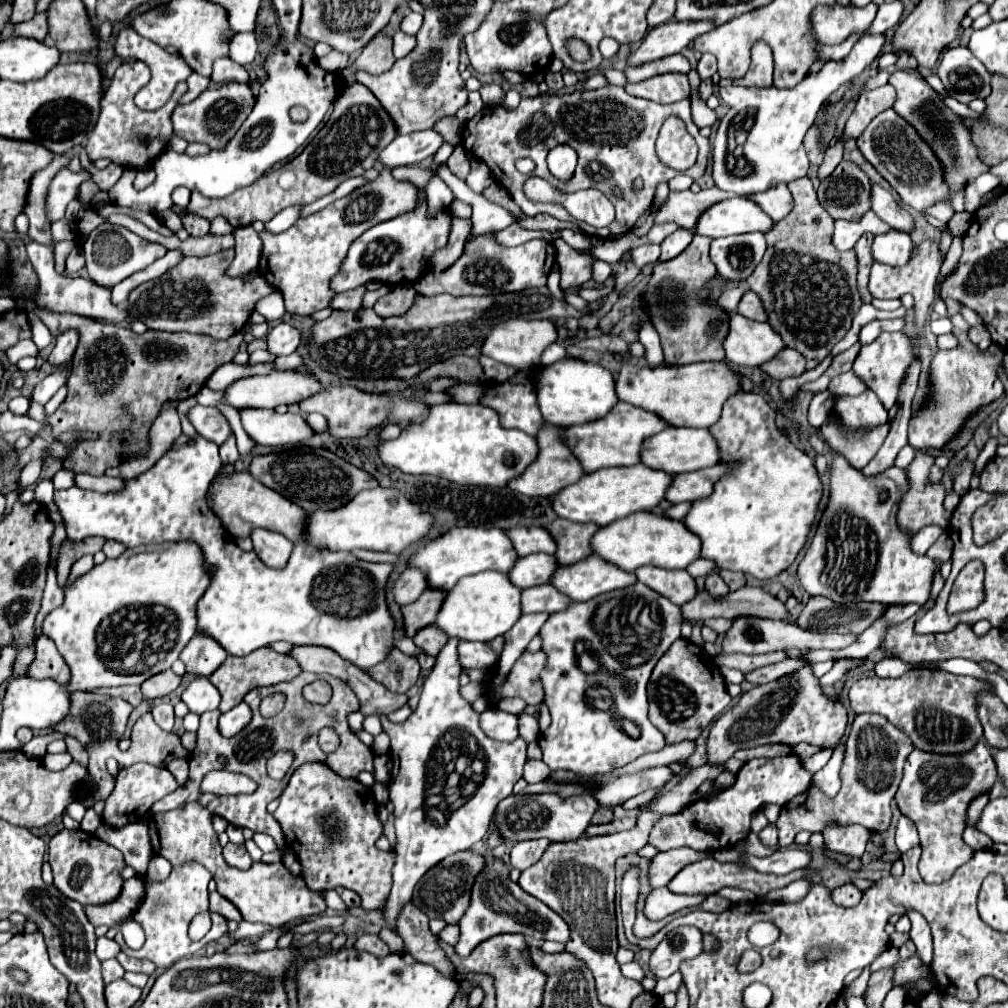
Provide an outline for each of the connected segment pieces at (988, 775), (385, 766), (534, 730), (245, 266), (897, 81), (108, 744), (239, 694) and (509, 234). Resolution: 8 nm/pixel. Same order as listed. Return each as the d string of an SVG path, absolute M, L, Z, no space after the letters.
M978 741L978 745L974 745L972 751L966 751L962 755L940 755L940 753L926 753L920 749L914 749L910 753L910 757L906 759L906 765L904 765L904 777L902 777L900 789L896 793L896 803L898 803L900 811L906 817L910 817L918 827L920 845L922 845L922 857L920 857L918 867L920 867L920 875L926 883L948 881L958 867L962 867L964 863L970 861L974 851L962 839L962 833L966 829L966 811L968 811L968 805L976 797L992 791L994 781L996 781L996 763L992 761L992 753L990 753L988 745L984 745L984 741Z
M376 755L374 757L374 767L376 767L376 781L380 783L388 783L388 777L390 777L390 769L392 769L392 763L390 763L390 757L388 755Z
M524 711L524 713L520 713L518 715L518 729L520 729L520 735L530 743L530 741L534 741L536 737L538 737L538 733L540 733L540 727L538 727L538 721L528 713L528 711Z
M252 225L238 227L238 229L234 229L232 235L236 239L236 257L234 257L234 265L230 265L226 269L228 271L226 275L238 277L238 275L244 275L244 271L248 271L248 269L256 269L262 245L260 245L260 237Z
M894 71L890 77L890 85L894 85L898 99L894 105L894 111L904 117L910 125L916 127L916 131L928 141L928 145L932 145L934 153L940 157L940 161L944 161L946 167L946 175L948 183L952 189L958 189L960 185L970 183L972 179L976 179L980 173L986 173L990 167L984 165L978 159L976 147L972 147L972 139L968 133L968 127L964 127L964 123L960 121L958 115L954 115L934 93L934 89L926 83L926 79L920 73L906 73L906 71Z
M74 691L70 695L70 699L72 701L70 701L68 715L60 723L56 723L52 729L76 737L88 749L88 753L90 753L88 771L92 771L92 777L98 783L100 799L106 799L108 793L112 791L112 785L114 785L114 779L106 771L106 761L114 753L120 751L118 749L118 739L122 737L122 733L126 729L126 721L128 721L128 717L132 713L132 705L128 701L124 701L124 699L114 699L114 697L108 697L108 695L84 693L84 691Z
M264 647L264 649L258 649L256 653L250 653L248 657L228 655L226 661L220 665L220 669L216 669L210 675L210 681L222 695L220 711L224 713L224 711L230 711L232 707L236 707L244 699L244 695L248 691L252 691L254 687L270 687L270 685L276 685L276 683L282 683L282 681L290 681L290 679L298 677L300 673L302 673L300 665L296 661L292 661L290 655L282 655L282 653L276 653L270 647Z
M510 225L502 231L496 233L496 239L498 243L506 245L506 247L516 247L520 243L526 243L530 239L546 239L546 241L552 241L552 235L548 231L528 231L520 225Z

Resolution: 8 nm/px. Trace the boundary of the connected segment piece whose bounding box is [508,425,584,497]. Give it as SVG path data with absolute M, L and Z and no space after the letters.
M546 425L540 431L538 455L528 465L528 469L524 469L524 473L520 473L512 481L508 481L508 487L512 491L522 493L526 497L550 497L550 495L558 493L560 489L564 489L566 485L572 485L574 481L578 481L582 477L584 471L580 469L580 465L576 465L576 457L572 457L572 453L568 453L568 449L564 449L564 445L560 445L558 433L560 433L560 427L554 427L554 425Z

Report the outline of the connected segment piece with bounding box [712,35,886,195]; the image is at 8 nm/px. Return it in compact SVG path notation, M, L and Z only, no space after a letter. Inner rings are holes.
M862 35L842 61L826 63L816 75L808 75L804 81L800 81L792 89L778 89L774 85L772 87L722 87L720 99L730 109L718 121L716 137L712 143L712 179L716 187L736 195L748 195L748 193L760 193L764 189L770 189L772 185L780 181L790 183L794 179L804 177L808 173L808 157L802 147L802 139L806 131L812 127L820 105L840 85L858 77L862 71L870 69L870 65L882 55L884 43L886 43L884 35ZM742 115L748 115L752 119L752 125L748 127L748 137L744 143L744 157L750 165L750 173L746 173L744 177L736 177L726 167L728 127L740 125L740 121L744 119Z

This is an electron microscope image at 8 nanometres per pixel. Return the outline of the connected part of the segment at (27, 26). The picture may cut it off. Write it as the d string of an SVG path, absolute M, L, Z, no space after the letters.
M40 13L36 15L34 19L30 21L24 21L24 23L16 23L14 25L14 35L18 37L32 37L32 39L38 39L42 41L48 33L48 23L46 23L46 13Z

